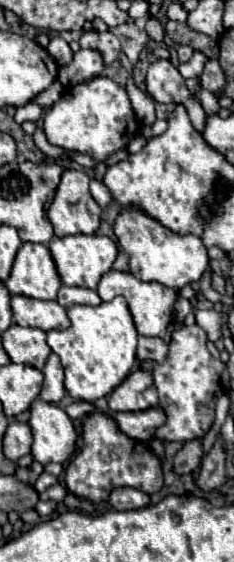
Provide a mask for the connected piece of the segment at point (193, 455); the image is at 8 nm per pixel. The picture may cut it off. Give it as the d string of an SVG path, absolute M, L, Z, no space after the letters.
M192 439L192 441L184 443L184 447L174 457L174 471L180 475L192 473L194 469L198 469L202 455L204 455L202 439Z

